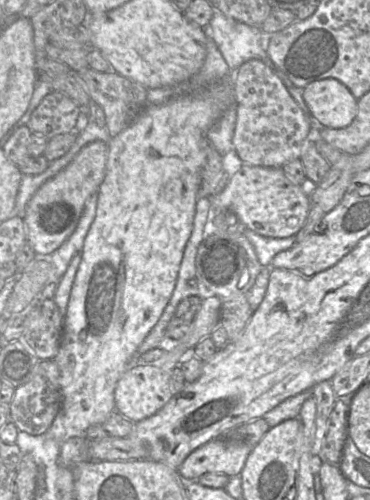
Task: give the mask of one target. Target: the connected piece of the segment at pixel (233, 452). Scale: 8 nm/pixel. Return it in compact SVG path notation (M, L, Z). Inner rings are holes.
M219 437L192 451L178 472L189 480L208 472L239 476L251 449L252 445L246 441Z

